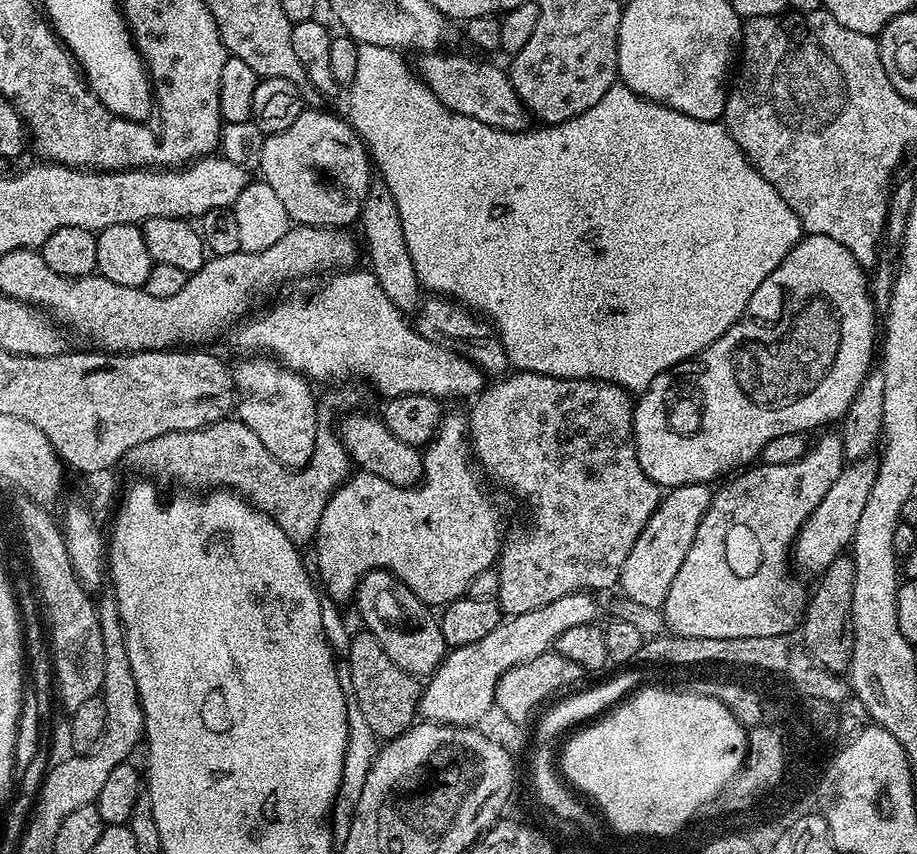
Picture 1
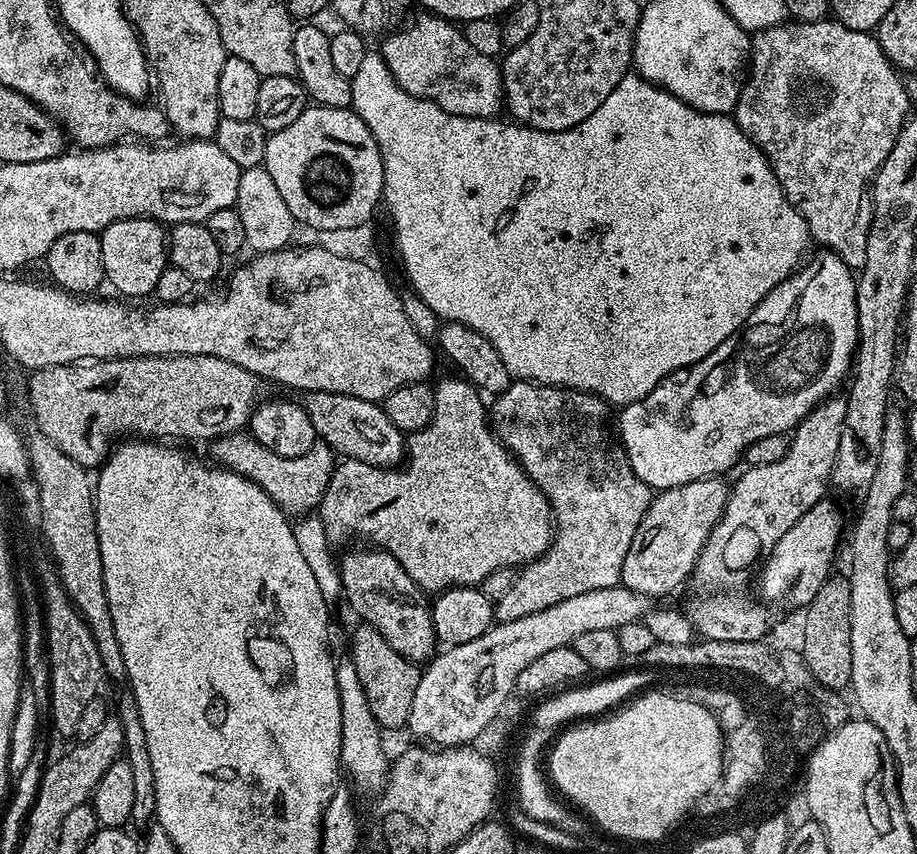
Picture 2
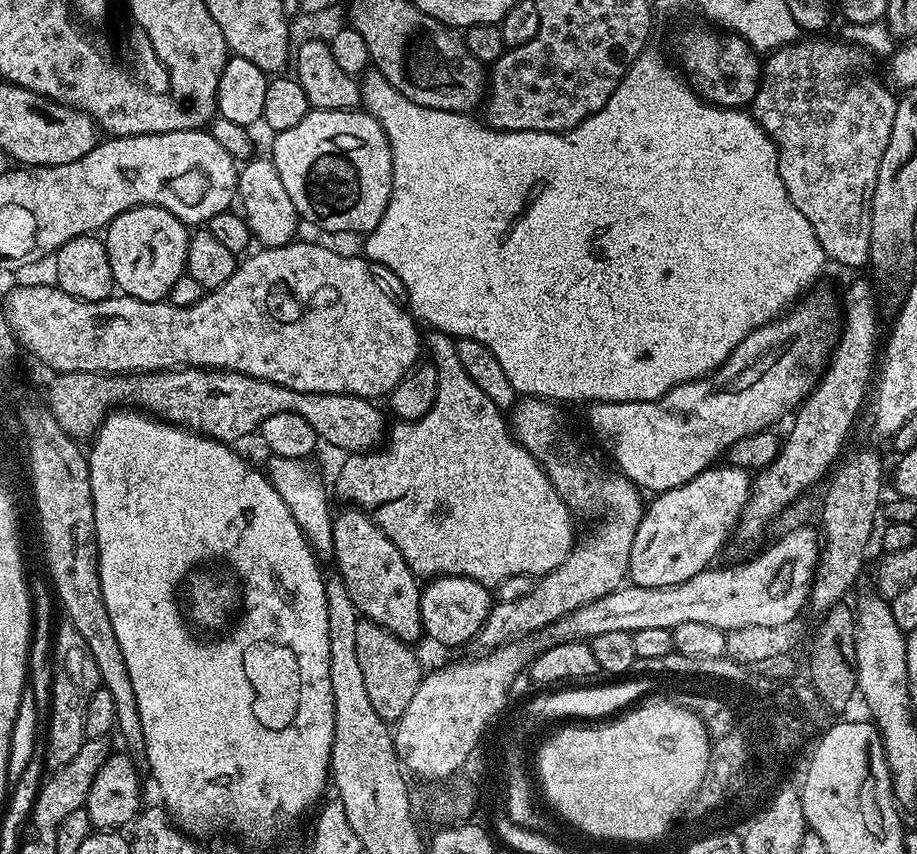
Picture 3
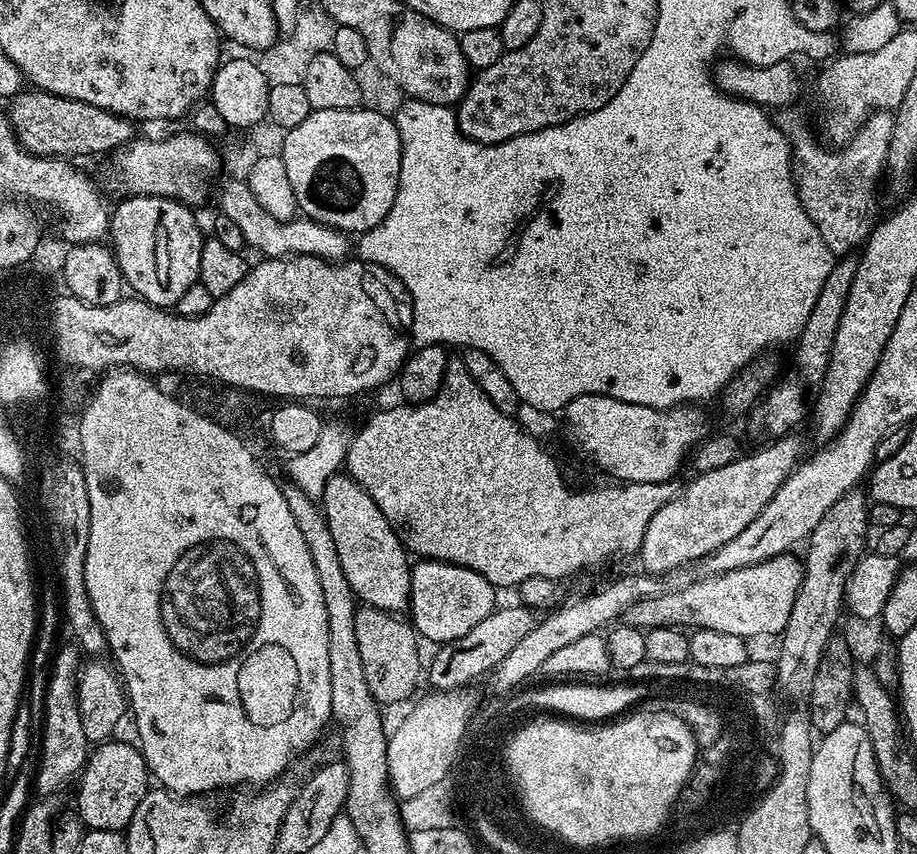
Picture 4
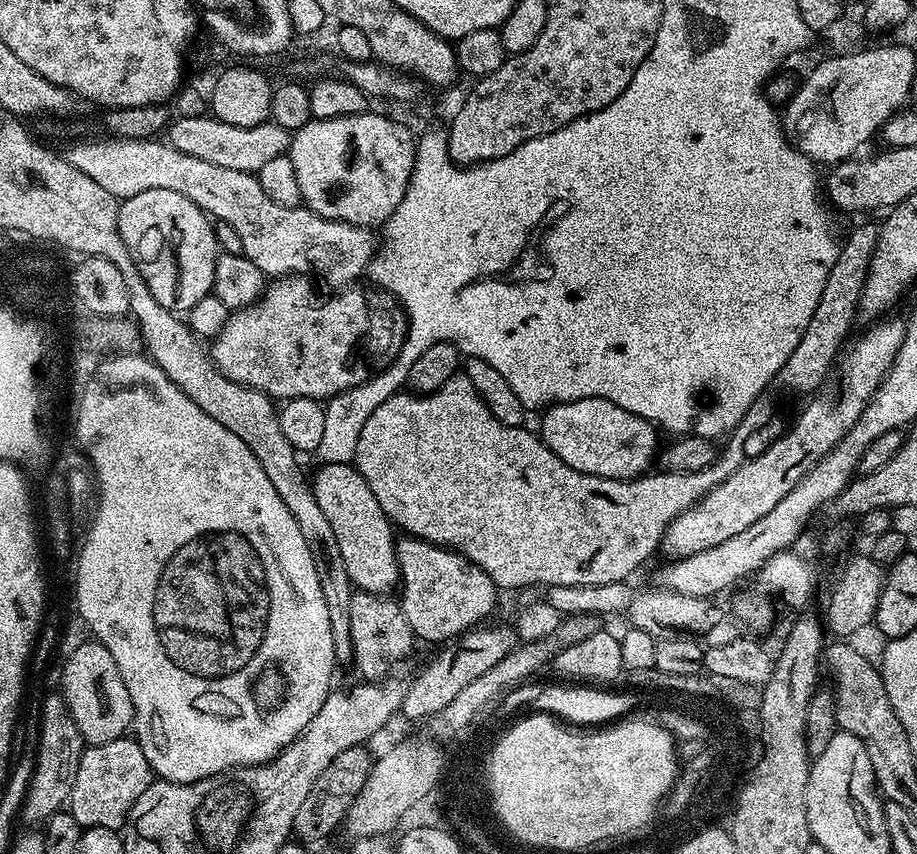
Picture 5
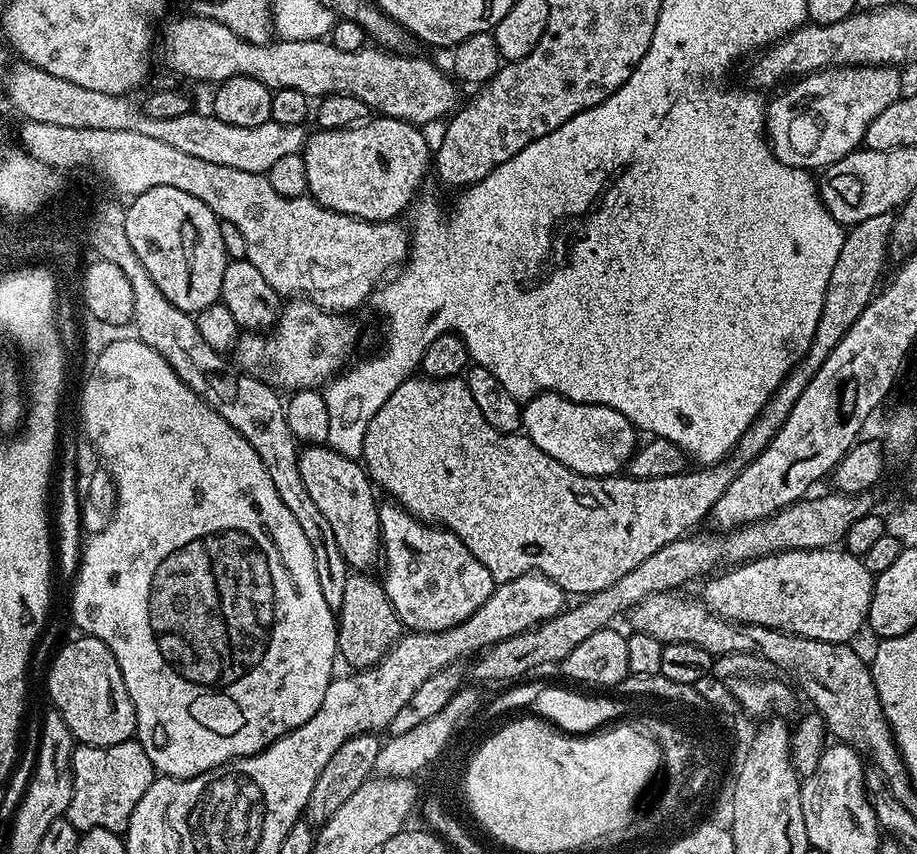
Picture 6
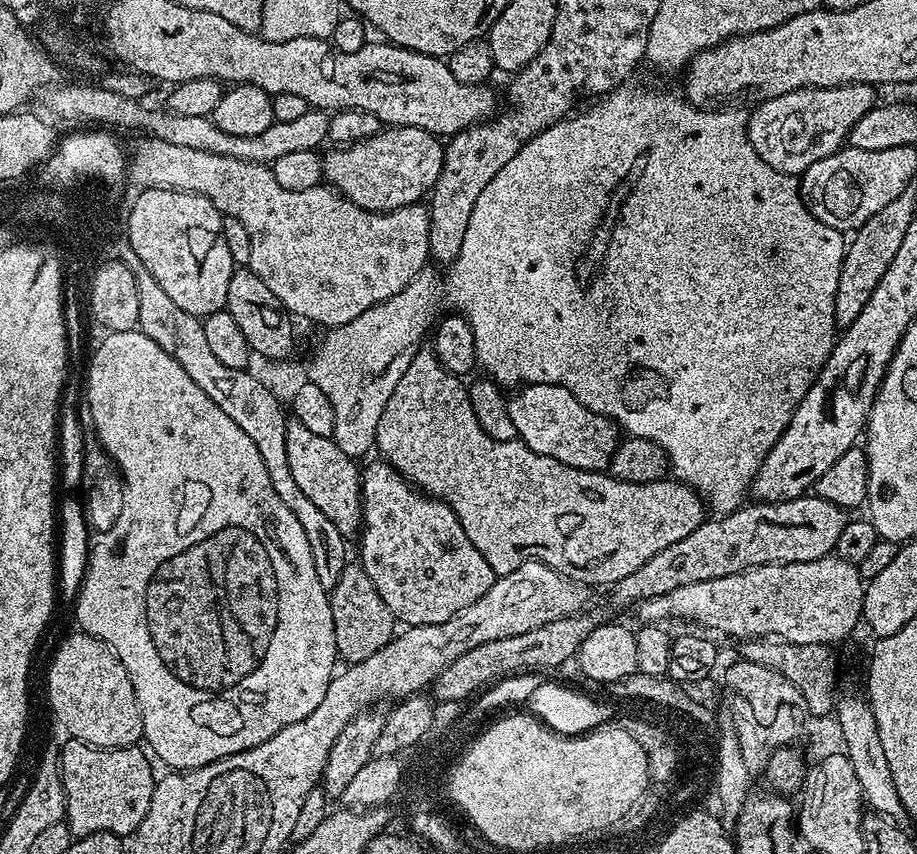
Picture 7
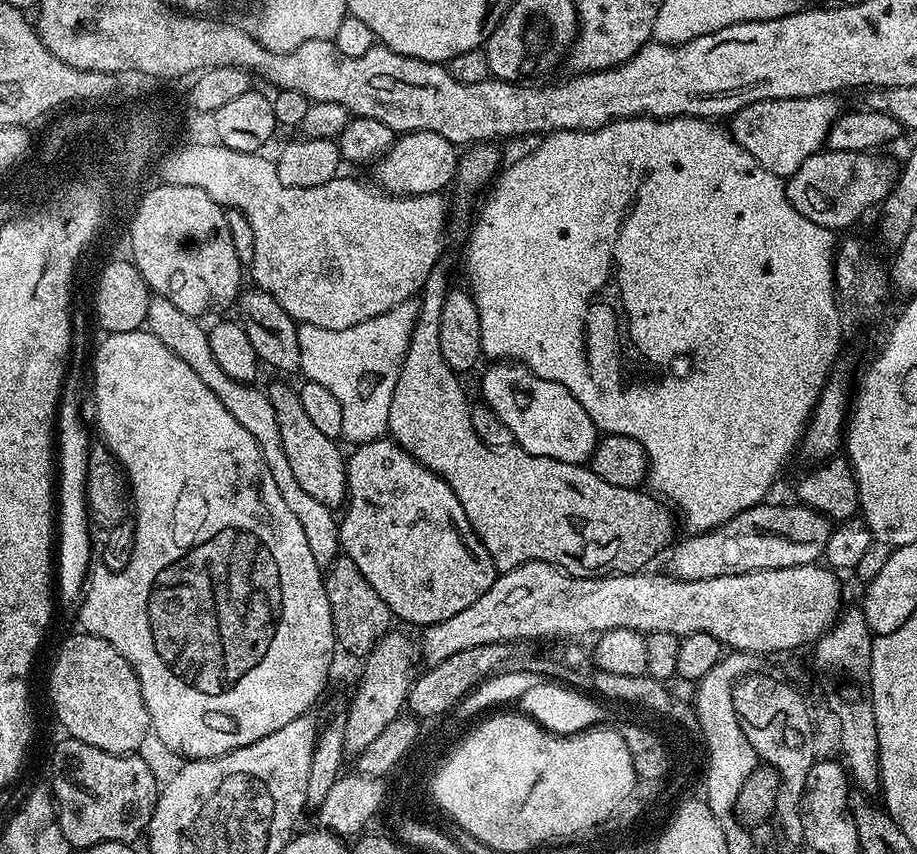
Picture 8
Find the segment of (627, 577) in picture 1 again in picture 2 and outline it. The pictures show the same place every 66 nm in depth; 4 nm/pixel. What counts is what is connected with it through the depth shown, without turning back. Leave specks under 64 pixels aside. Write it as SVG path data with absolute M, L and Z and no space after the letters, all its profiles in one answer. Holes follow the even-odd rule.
M711 476L705 480L686 482L682 486L663 489L653 495L652 505L642 518L626 562L622 562L620 584L649 598L668 596L675 588L685 587L694 566L706 546L706 538L722 518L728 501L729 485L723 479Z

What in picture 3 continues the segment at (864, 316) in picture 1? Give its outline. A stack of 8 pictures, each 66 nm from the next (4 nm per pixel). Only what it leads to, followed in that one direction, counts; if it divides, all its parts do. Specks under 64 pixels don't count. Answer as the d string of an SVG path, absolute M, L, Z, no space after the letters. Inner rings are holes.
M815 292L805 295L799 303L769 324L752 329L715 372L701 376L699 380L675 384L657 400L593 403L589 407L592 409L588 412L588 424L616 459L614 464L620 473L645 493L659 494L674 490L674 486L682 486L690 482L690 478L713 467L719 461L716 459L719 456L721 459L728 448L738 442L738 438L771 429L775 420L799 408L828 367L842 327L842 312L837 297L835 300L828 292Z

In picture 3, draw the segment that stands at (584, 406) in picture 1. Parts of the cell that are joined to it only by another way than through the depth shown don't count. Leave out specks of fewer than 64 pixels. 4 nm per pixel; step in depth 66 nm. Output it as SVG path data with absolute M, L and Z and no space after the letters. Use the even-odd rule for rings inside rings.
M535 398L517 399L510 412L510 427L516 441L544 468L544 473L550 478L554 490L566 502L566 506L572 509L573 513L584 516L600 516L596 524L596 530L588 537L581 539L572 547L572 552L553 572L548 572L535 581L533 588L524 597L512 602L493 603L492 609L488 611L486 622L482 630L477 634L474 644L480 650L491 650L502 644L519 641L530 632L545 629L555 620L569 612L581 608L590 602L610 594L614 590L625 587L628 580L628 567L630 566L630 546L634 546L634 534L638 534L638 526L642 522L646 511L646 500L641 489L630 482L615 467L603 464L592 452L583 452L572 440L560 440L560 416L556 413L557 405L550 400L538 400Z

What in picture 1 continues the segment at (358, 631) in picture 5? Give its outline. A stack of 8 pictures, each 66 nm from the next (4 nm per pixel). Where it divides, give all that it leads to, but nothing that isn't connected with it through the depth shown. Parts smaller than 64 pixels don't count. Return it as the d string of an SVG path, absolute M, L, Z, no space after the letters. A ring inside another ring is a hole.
M360 630L360 633L352 636L346 663L349 668L348 676L346 672L347 683L358 694L358 703L374 734L379 738L391 738L407 732L418 716L421 681L406 670L394 666L386 650L382 650L382 642L378 642L378 638L374 638L374 634L367 630Z

